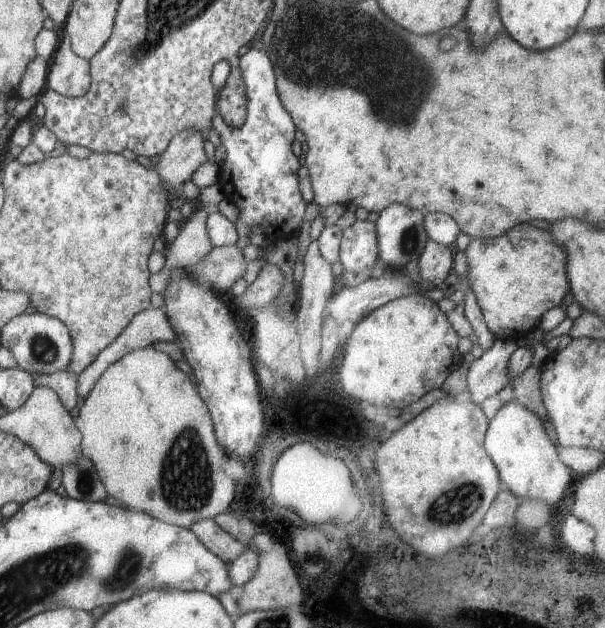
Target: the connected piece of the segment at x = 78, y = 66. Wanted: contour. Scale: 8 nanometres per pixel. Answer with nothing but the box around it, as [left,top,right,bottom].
[46,35,91,98]

